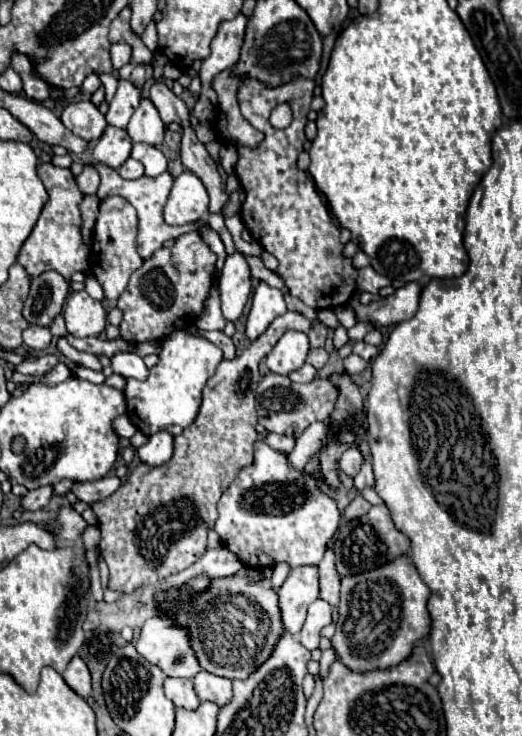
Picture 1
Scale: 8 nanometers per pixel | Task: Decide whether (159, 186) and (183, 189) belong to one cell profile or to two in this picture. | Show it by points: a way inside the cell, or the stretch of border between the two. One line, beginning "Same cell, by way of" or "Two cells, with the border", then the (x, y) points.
Two cells, with the border (175, 178), (163, 210), (166, 223), (182, 226), (195, 224), (196, 221), (204, 218)

